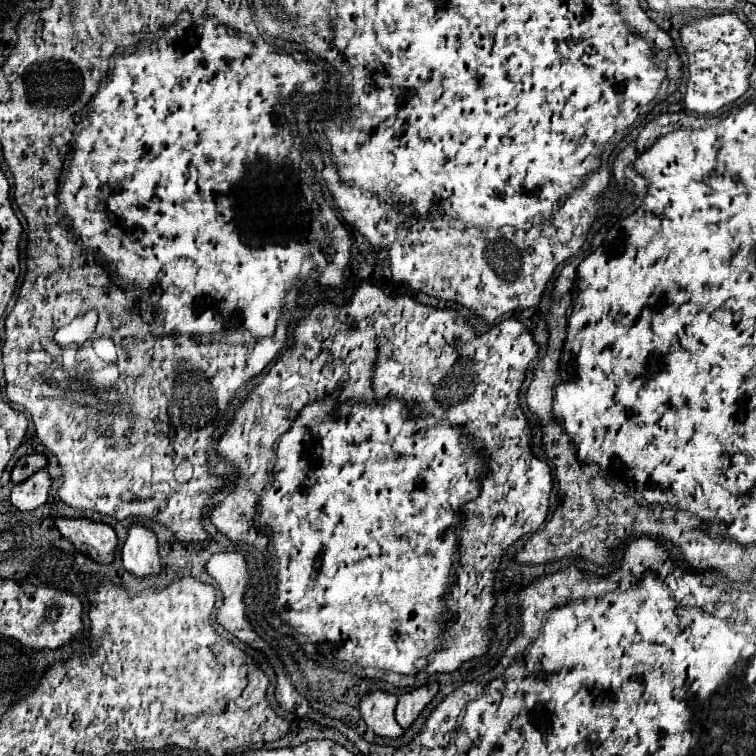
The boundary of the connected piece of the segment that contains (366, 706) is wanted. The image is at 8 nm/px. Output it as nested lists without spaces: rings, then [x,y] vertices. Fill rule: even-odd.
[[[370,691],[360,699],[360,713],[366,721],[366,725],[380,737],[400,737],[404,729],[398,725],[394,719],[394,705],[396,705],[396,695],[386,693],[386,691]]]

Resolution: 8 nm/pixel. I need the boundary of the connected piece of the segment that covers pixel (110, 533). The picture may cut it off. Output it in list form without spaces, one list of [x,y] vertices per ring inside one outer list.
[[[56,517],[54,519],[58,531],[72,541],[72,545],[92,557],[98,563],[112,563],[112,555],[118,543],[118,537],[114,529],[106,523],[98,523],[92,519],[66,519],[66,517]]]

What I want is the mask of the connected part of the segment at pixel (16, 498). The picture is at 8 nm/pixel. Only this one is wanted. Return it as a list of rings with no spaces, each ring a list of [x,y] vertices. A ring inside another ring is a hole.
[[[36,471],[26,481],[14,485],[10,493],[10,501],[20,511],[32,511],[46,503],[50,489],[50,477],[46,471]]]

